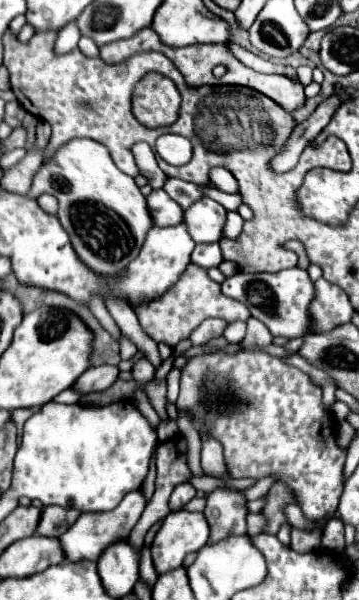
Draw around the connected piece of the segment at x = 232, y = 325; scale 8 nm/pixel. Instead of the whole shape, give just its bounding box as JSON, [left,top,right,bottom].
[223,322,245,344]

